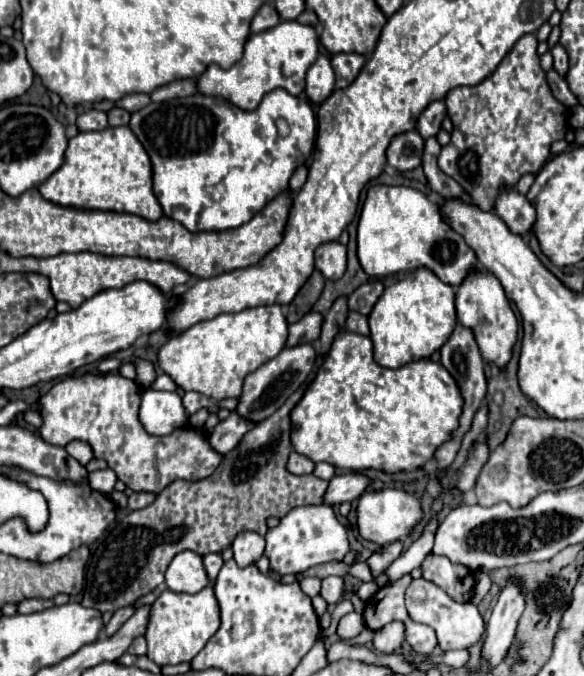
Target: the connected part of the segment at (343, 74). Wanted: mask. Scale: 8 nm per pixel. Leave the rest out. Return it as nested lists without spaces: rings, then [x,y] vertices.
[[[336,53],[332,55],[332,67],[336,73],[336,89],[348,87],[364,67],[366,57],[360,53]]]

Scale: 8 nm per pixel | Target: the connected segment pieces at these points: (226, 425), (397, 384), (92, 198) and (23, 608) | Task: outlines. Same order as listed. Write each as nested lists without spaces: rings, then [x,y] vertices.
[[[234,411],[230,413],[230,417],[226,421],[220,421],[210,433],[208,433],[208,443],[210,447],[220,453],[226,455],[230,453],[238,441],[244,437],[246,431],[252,429],[252,423],[244,423],[244,419],[240,419]]]
[[[338,331],[328,353],[324,355],[322,365],[316,371],[316,379],[312,379],[298,401],[298,405],[290,411],[292,421],[292,449],[314,463],[326,461],[340,469],[352,471],[412,471],[432,459],[432,451],[448,439],[448,435],[456,429],[458,417],[462,411],[460,391],[442,367],[442,363],[434,363],[430,359],[410,361],[398,369],[382,367],[372,357],[372,341],[366,335],[356,335],[352,331]]]
[[[108,127],[72,137],[62,167],[54,171],[38,191],[44,199],[62,207],[132,213],[148,221],[162,217],[162,207],[152,191],[150,157],[128,127]]]
[[[24,599],[18,603],[18,613],[36,613],[52,607],[54,601],[50,599]]]

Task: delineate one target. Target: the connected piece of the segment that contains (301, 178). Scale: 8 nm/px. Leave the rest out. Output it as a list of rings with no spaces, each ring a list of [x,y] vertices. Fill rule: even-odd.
[[[298,167],[298,169],[294,171],[294,175],[292,175],[292,179],[290,179],[290,187],[288,187],[290,193],[300,191],[300,187],[306,183],[306,173],[308,173],[306,167]]]

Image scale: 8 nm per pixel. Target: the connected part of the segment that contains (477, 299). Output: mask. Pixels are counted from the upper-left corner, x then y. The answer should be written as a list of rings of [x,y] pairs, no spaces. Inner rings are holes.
[[[472,269],[456,291],[456,311],[458,311],[458,321],[474,331],[484,361],[504,367],[504,363],[508,363],[512,355],[512,345],[516,343],[518,321],[504,295],[500,281],[484,269]]]

